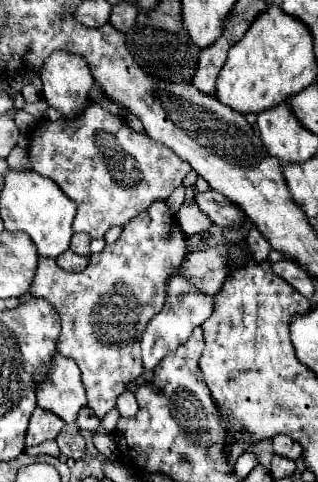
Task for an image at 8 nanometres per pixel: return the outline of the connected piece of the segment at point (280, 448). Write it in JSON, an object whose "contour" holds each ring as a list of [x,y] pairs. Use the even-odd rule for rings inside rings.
{"contour":[[[278,435],[278,437],[272,439],[272,443],[274,443],[274,455],[280,455],[280,457],[286,457],[286,459],[292,459],[292,461],[296,461],[302,455],[300,453],[302,447],[298,443],[294,443],[290,437]]]}

